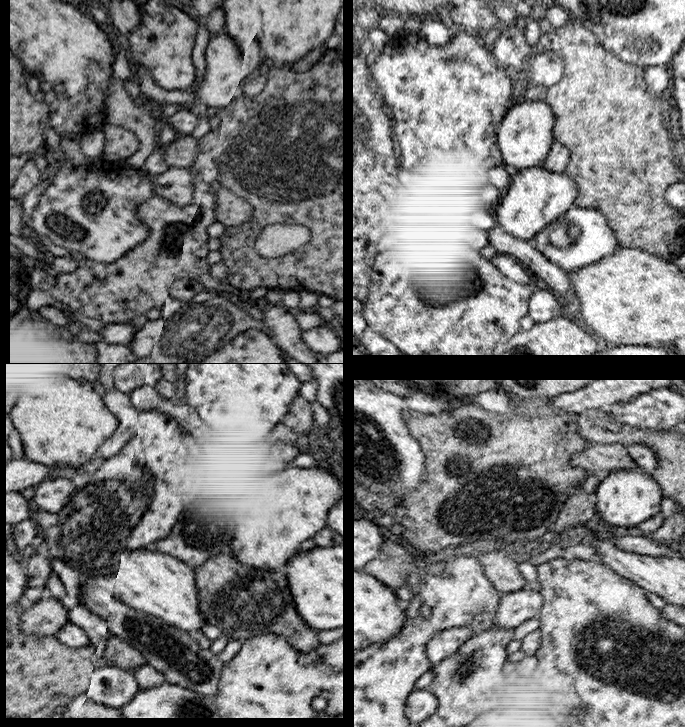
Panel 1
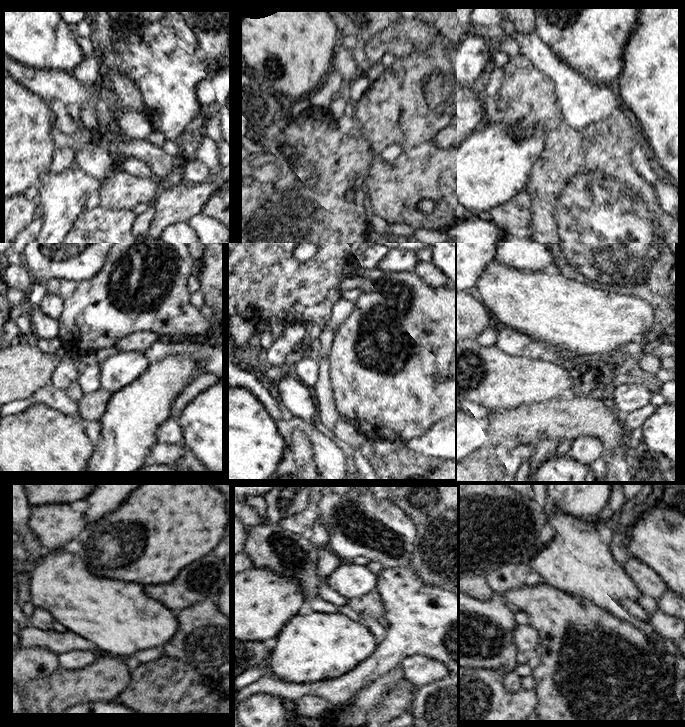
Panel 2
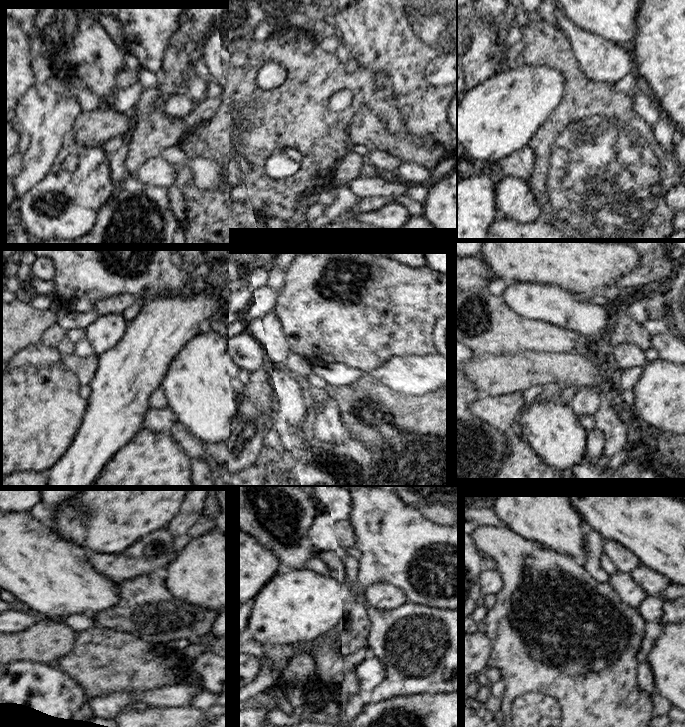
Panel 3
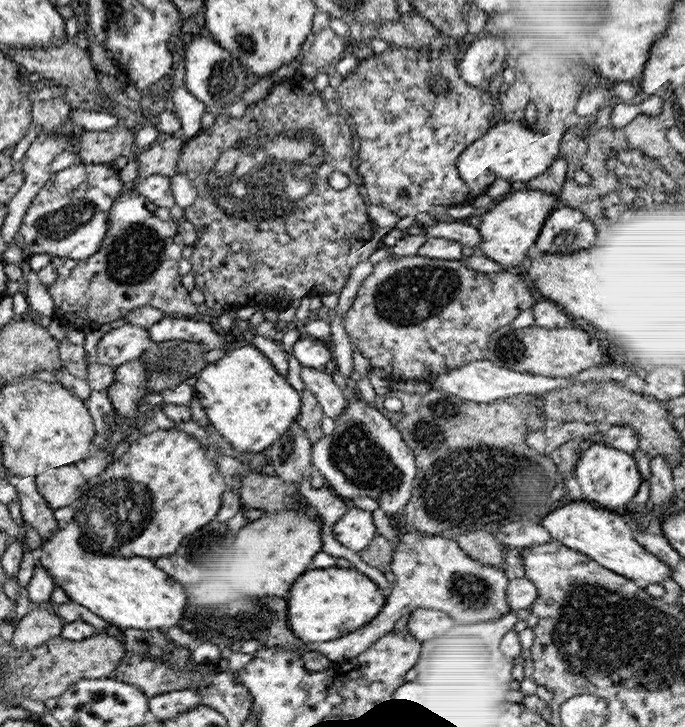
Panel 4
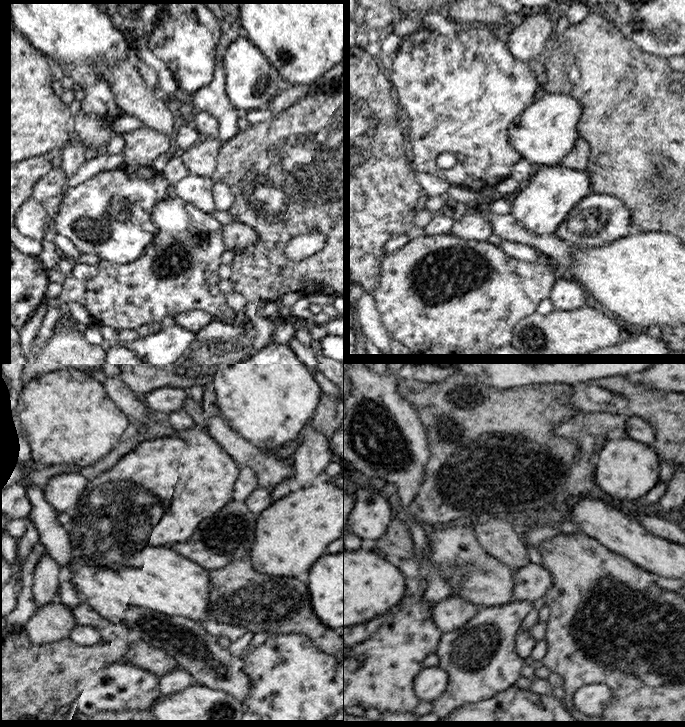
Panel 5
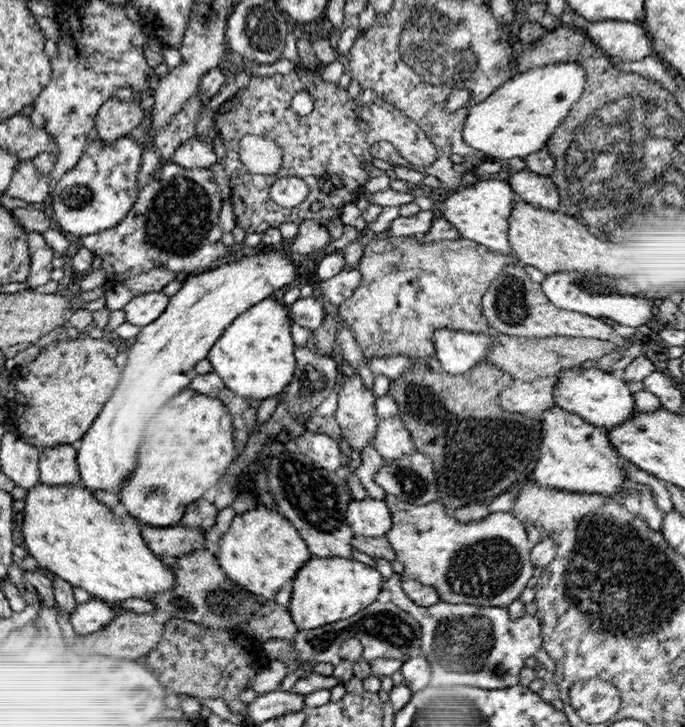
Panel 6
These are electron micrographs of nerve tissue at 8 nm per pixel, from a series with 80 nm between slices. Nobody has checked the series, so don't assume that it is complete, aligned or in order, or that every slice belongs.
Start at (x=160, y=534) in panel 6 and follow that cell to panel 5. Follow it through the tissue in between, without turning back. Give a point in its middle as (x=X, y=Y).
(x=227, y=537)

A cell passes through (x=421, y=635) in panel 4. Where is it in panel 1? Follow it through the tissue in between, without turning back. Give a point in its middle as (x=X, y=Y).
(x=447, y=641)

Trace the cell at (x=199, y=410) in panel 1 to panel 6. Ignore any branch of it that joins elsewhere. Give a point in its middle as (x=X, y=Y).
(x=254, y=352)

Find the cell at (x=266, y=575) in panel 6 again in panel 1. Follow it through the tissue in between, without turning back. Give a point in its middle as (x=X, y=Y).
(x=268, y=519)

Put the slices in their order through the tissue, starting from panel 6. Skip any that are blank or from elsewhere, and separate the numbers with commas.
6, 3, 2, 4, 5, 1

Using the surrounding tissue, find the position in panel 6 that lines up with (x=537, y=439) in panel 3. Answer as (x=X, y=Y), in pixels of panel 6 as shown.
(x=588, y=412)

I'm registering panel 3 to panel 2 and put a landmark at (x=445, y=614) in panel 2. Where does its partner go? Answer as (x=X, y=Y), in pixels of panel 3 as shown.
(x=416, y=540)

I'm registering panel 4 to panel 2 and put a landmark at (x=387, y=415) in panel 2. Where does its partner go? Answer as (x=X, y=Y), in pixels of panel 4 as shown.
(x=398, y=360)

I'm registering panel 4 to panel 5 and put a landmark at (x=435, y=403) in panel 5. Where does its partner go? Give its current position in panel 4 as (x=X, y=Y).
(x=420, y=416)

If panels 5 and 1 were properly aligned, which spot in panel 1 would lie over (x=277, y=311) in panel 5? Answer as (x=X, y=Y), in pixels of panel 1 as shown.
(x=247, y=301)

